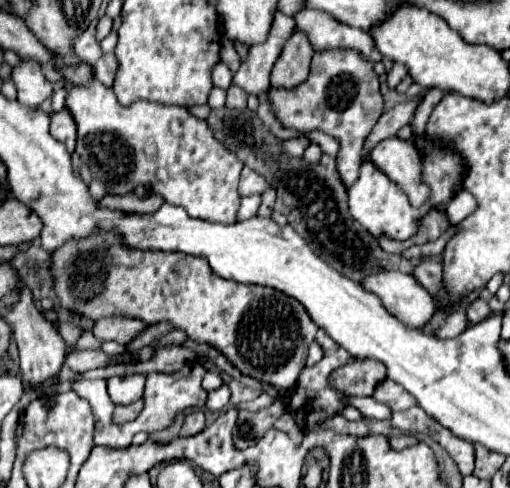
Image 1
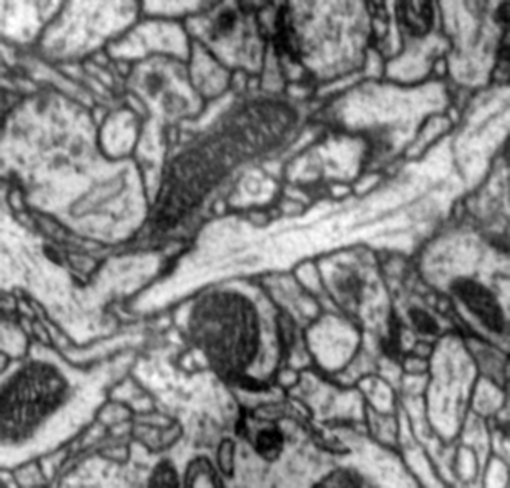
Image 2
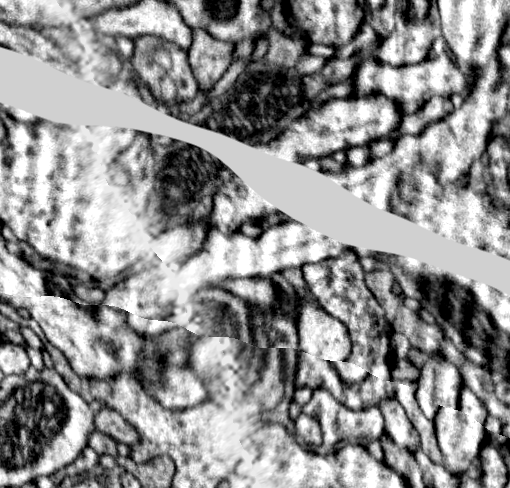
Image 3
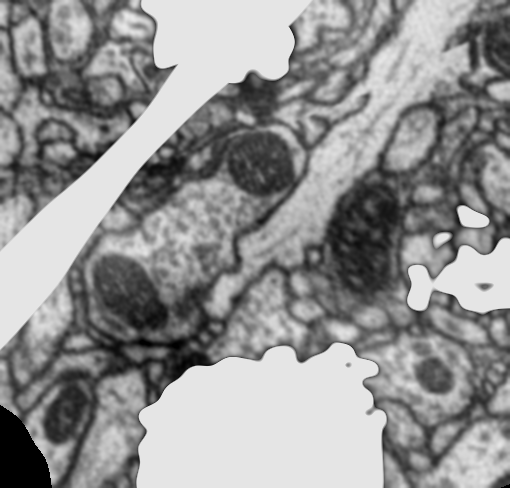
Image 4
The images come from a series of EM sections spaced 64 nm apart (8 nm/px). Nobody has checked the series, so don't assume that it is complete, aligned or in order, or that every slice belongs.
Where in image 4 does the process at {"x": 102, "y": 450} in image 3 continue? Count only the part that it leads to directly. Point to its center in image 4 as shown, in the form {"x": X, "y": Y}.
{"x": 330, "y": 90}

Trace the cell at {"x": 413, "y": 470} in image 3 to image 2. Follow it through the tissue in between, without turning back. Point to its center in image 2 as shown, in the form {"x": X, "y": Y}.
{"x": 382, "y": 427}

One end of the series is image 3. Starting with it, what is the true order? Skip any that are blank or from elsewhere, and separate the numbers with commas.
3, 2, 1, 4

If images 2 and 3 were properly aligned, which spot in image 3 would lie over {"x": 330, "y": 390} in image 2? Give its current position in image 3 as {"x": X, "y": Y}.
{"x": 345, "y": 407}

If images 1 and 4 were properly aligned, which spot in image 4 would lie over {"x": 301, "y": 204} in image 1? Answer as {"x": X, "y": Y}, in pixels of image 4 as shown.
{"x": 343, "y": 273}

